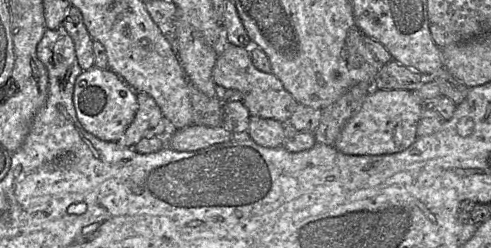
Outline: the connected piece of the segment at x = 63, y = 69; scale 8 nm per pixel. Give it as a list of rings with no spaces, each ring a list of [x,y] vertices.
[[[61,25],[57,29],[46,29],[37,46],[37,57],[48,71],[48,96],[52,106],[58,101],[57,79],[62,80],[74,77],[76,79],[84,70],[80,67],[74,42]]]

